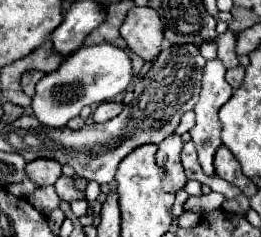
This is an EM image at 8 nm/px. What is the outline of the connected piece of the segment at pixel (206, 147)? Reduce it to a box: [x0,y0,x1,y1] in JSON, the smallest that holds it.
[189,59,233,175]

